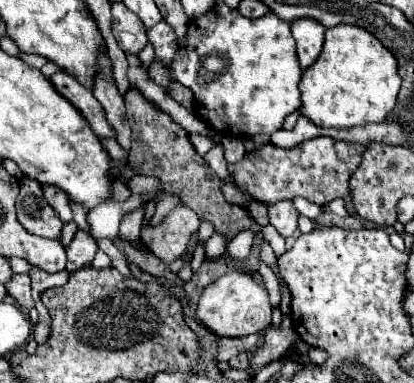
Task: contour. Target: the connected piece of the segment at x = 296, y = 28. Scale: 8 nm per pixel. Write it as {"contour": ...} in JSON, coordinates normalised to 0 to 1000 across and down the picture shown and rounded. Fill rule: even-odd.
{"contour":[[[717,50],[703,60],[703,86],[717,107],[717,149],[727,185],[751,175],[780,133],[785,76],[775,60],[756,60],[751,50]]]}

